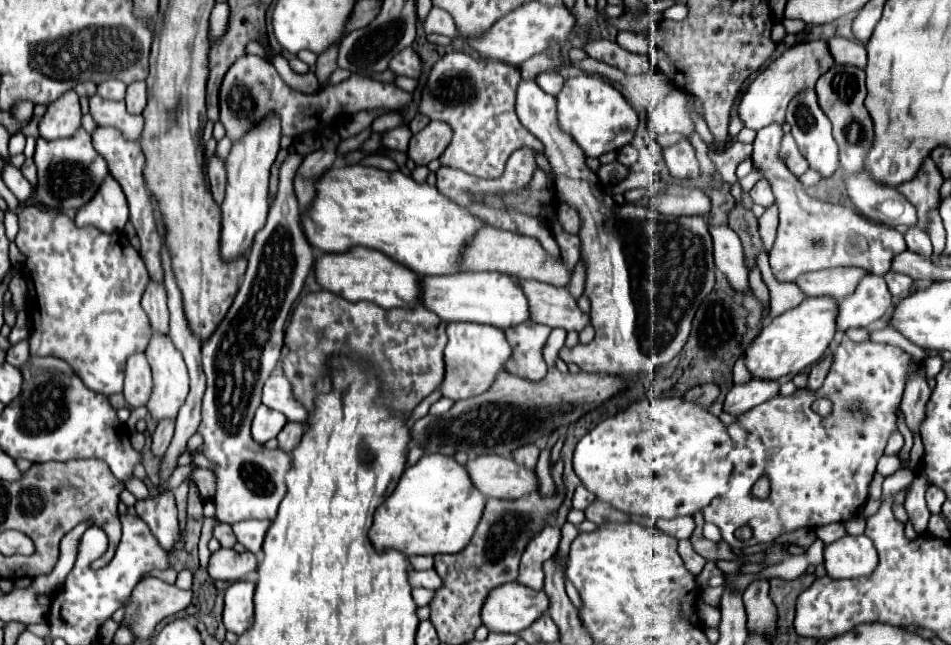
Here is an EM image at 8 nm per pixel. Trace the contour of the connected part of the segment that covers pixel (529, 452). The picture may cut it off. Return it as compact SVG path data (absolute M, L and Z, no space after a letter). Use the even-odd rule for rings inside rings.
M522 445L520 449L516 449L516 453L512 453L512 459L518 465L528 465L528 469L536 469L538 447L536 445Z

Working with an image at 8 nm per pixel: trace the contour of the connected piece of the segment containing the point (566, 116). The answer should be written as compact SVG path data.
M578 75L566 81L558 95L558 123L574 137L588 157L600 157L628 145L638 127L638 115L608 81L596 75Z

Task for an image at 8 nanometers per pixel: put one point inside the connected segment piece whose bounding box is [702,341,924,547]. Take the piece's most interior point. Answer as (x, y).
(820, 467)

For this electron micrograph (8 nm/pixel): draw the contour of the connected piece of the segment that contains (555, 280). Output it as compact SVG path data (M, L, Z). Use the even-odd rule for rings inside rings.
M484 227L480 233L476 233L476 237L472 237L472 241L468 241L468 249L464 249L464 271L496 271L516 279L544 281L556 287L564 287L570 281L570 271L566 269L564 261L552 259L534 237L492 227Z

